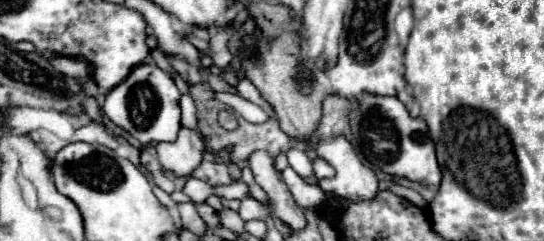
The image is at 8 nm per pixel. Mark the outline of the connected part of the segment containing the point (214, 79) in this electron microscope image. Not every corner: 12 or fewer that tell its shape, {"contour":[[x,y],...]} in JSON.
{"contour":[[211,74],[210,87],[214,92],[236,93],[220,75]]}

